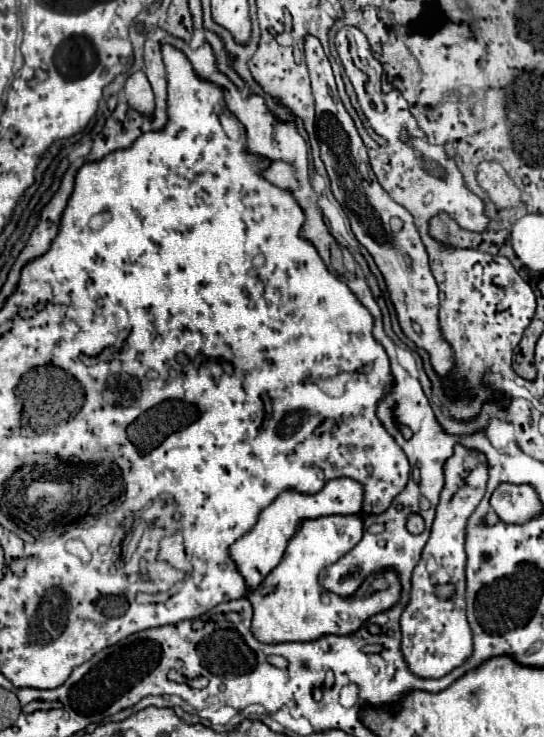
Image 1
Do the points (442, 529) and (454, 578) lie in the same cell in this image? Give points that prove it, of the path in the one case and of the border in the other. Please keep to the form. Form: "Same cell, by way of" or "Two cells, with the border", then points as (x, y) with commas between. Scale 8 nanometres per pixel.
Same cell, by way of (458, 558), (460, 570)

